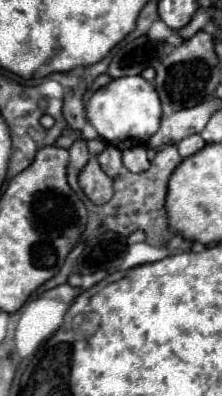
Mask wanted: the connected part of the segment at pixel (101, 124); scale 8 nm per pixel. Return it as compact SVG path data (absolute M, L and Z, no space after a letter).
M141 76L115 78L107 86L93 92L87 102L87 118L105 142L117 146L119 150L127 150L143 146L151 134L155 134L161 122L161 100L157 90Z

